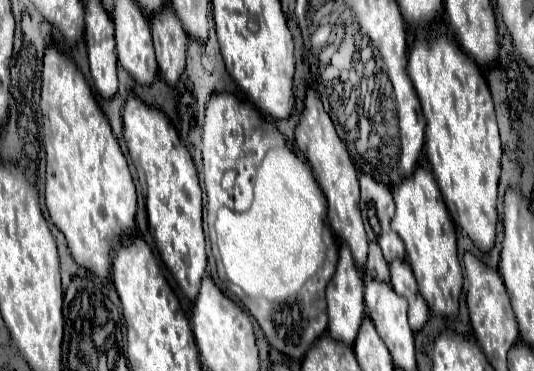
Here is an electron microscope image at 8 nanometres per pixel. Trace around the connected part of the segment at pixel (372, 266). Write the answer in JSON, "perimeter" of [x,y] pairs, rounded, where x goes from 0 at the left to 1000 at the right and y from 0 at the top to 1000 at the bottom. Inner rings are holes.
{"perimeter":[[[697,652],[693,658],[693,685],[689,685],[689,706],[685,706],[685,733],[708,755],[708,760],[727,760],[730,755],[730,728],[727,728],[727,706],[715,690],[715,674]]]}

